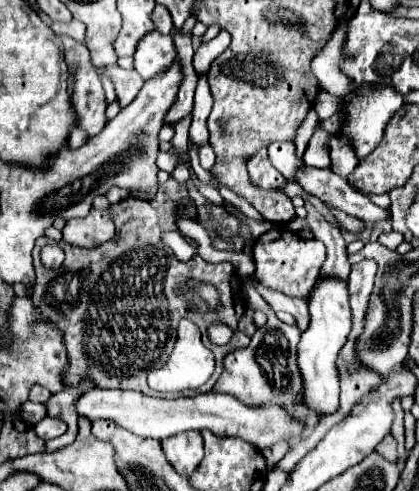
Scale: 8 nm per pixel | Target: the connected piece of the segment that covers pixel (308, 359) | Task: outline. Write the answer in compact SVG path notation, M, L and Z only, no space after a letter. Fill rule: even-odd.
M321 275L307 299L311 323L299 341L299 367L305 379L305 403L315 411L329 415L339 405L339 371L337 357L351 331L351 305L349 281L337 275Z

